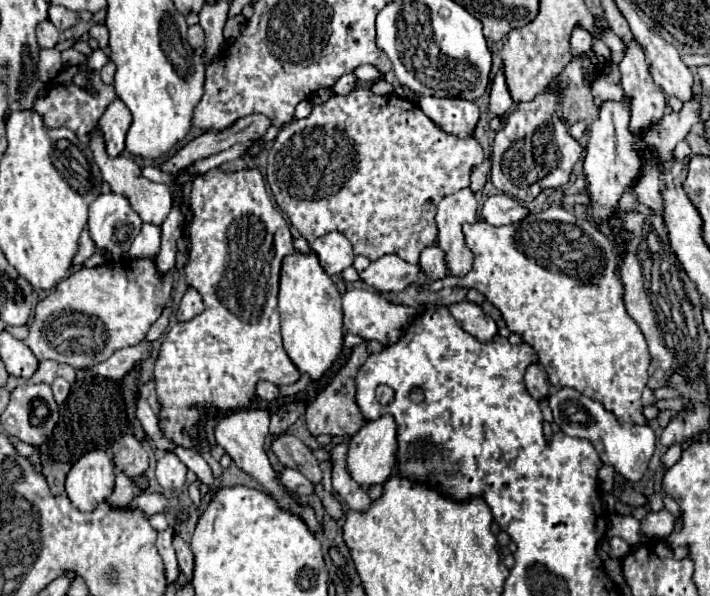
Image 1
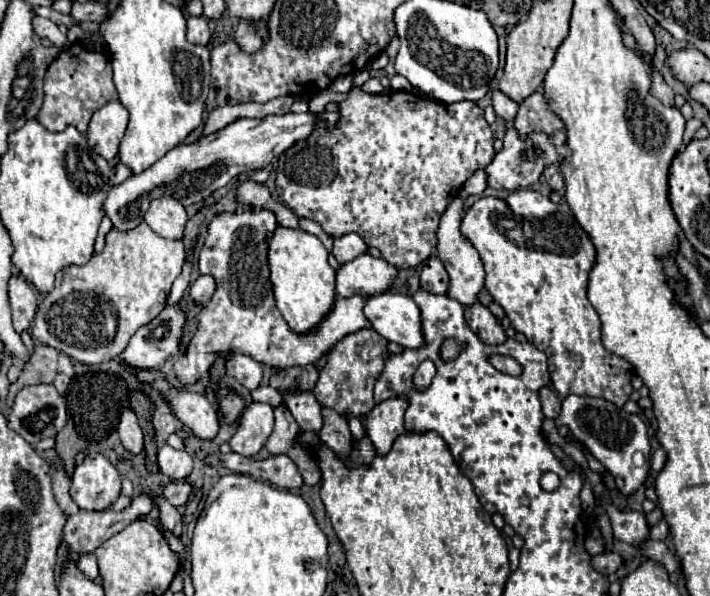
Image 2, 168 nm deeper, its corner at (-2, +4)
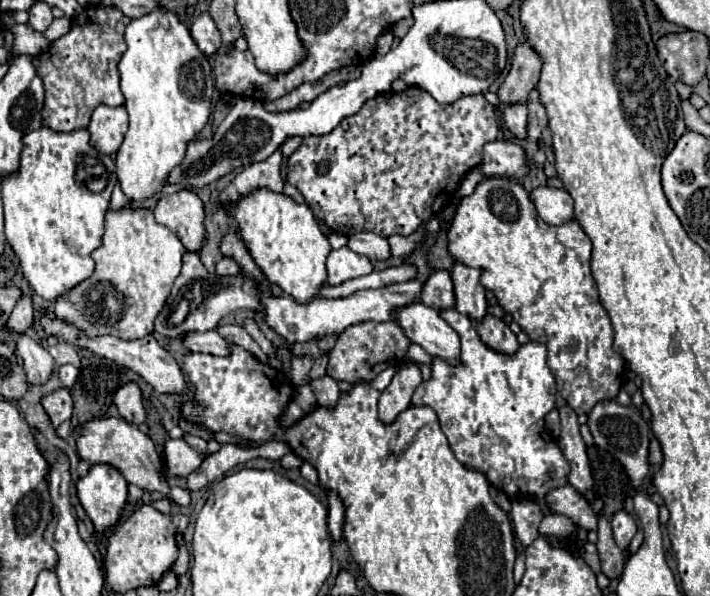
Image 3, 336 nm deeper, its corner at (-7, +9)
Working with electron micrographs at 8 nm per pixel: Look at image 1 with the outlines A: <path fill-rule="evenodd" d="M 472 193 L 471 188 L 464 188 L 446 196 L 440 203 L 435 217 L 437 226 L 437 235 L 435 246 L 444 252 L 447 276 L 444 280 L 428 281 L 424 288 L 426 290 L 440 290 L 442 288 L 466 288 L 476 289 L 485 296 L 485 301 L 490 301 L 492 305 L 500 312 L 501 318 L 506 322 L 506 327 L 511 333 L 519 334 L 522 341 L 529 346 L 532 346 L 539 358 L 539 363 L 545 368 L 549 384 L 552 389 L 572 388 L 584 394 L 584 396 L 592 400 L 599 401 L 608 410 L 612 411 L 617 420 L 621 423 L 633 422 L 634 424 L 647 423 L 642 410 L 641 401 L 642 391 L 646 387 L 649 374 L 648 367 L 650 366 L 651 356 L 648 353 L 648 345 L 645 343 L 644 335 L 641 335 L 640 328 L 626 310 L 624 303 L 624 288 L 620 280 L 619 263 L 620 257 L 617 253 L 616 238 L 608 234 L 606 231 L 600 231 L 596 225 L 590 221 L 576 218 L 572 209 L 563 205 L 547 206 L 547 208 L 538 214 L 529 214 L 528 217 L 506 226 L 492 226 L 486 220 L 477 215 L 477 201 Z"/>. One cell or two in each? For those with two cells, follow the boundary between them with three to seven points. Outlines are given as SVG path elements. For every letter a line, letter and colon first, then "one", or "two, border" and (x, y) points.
A: two, border (479, 218), (461, 228), (464, 243), (472, 255), (471, 270), (463, 276), (447, 275)

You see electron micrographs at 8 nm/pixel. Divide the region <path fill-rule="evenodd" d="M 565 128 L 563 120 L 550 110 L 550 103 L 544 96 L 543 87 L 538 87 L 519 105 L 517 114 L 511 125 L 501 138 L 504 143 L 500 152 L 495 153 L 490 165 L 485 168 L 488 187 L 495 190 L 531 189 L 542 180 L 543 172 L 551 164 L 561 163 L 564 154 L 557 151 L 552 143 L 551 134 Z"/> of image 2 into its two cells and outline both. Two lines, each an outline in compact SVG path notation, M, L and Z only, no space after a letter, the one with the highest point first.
M538 87L534 94L523 100L511 125L522 139L525 139L529 132L551 135L565 128L563 120L550 110L550 103L544 96L543 87Z
M508 125L508 129L504 132L501 140L504 146L500 152L495 153L490 165L485 168L488 187L495 190L512 192L531 189L532 186L542 180L542 173L548 166L563 161L564 154L557 151L556 146L552 143L551 135L545 135L543 132L529 132L529 135L522 139L519 133L515 131L515 127Z

